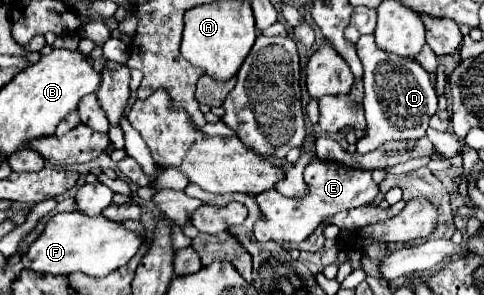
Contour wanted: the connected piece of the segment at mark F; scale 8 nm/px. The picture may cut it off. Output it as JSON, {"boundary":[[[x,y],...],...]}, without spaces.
{"boundary":[[[57,213],[49,219],[43,235],[31,245],[21,263],[37,273],[69,275],[81,271],[89,277],[105,277],[111,271],[123,267],[141,247],[143,237],[135,231],[127,231],[123,223],[109,221],[103,215],[89,217],[83,213]]]}

